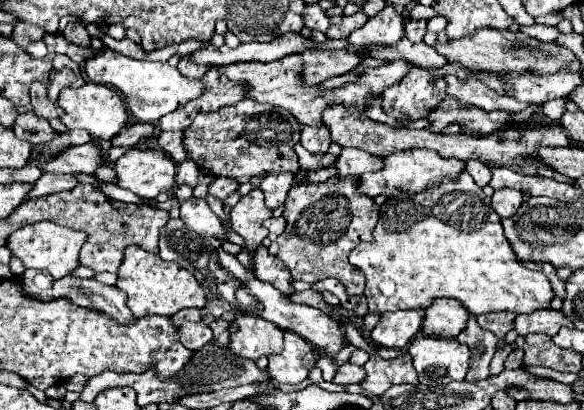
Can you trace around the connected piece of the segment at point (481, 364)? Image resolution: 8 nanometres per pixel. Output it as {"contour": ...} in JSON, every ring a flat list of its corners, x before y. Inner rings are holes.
{"contour":[[469,315,465,329,457,335,461,343,467,343,473,355,473,367,469,369,467,381,479,381,489,377,489,361,497,349,497,337,491,331,485,331,479,327,477,319]]}

